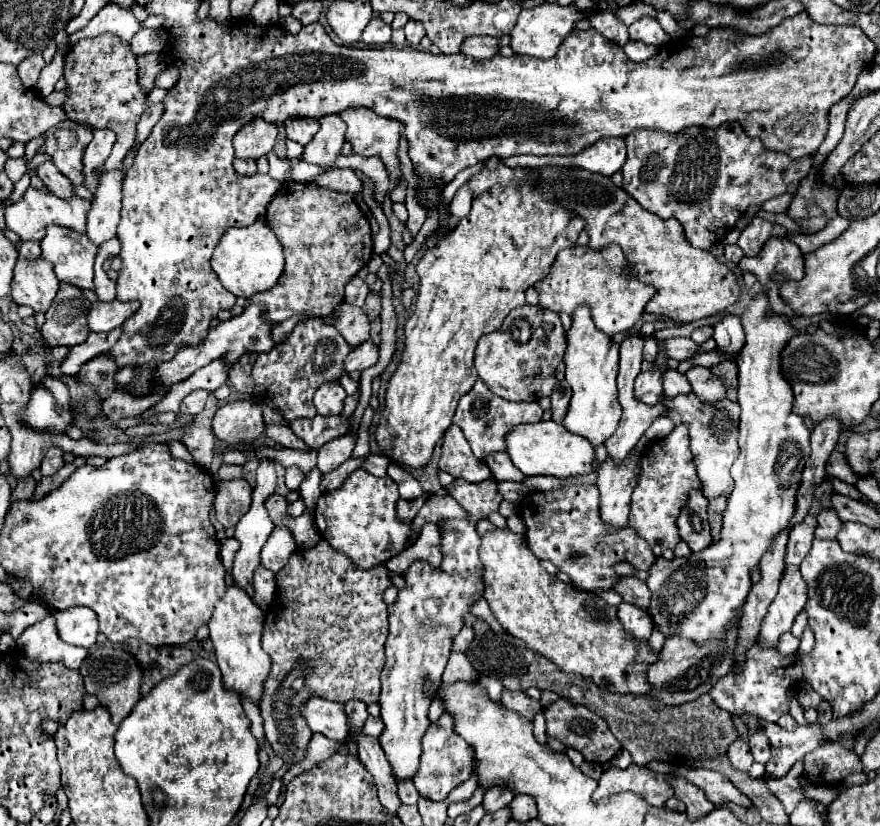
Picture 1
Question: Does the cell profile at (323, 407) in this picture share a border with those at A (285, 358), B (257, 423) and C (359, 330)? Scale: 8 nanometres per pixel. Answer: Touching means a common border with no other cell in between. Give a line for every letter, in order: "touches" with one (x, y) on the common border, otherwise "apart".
A: touches (316, 390)
B: apart
C: apart

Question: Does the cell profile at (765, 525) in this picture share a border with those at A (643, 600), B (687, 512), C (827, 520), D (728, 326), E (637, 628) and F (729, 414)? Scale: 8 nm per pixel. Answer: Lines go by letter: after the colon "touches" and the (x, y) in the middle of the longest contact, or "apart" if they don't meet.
A: touches (650, 594)
B: touches (703, 549)
C: apart
D: touches (744, 333)
E: touches (650, 615)
F: touches (739, 450)

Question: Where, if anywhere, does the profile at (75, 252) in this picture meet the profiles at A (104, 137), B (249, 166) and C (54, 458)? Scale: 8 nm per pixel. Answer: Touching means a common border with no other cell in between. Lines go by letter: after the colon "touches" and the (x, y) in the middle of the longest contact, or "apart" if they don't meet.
A: apart
B: apart
C: apart

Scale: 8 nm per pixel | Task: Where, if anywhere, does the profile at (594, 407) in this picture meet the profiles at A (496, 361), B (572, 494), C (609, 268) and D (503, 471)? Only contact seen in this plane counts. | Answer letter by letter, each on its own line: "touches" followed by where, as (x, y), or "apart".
A: touches (565, 346)
B: apart
C: touches (591, 318)
D: apart

